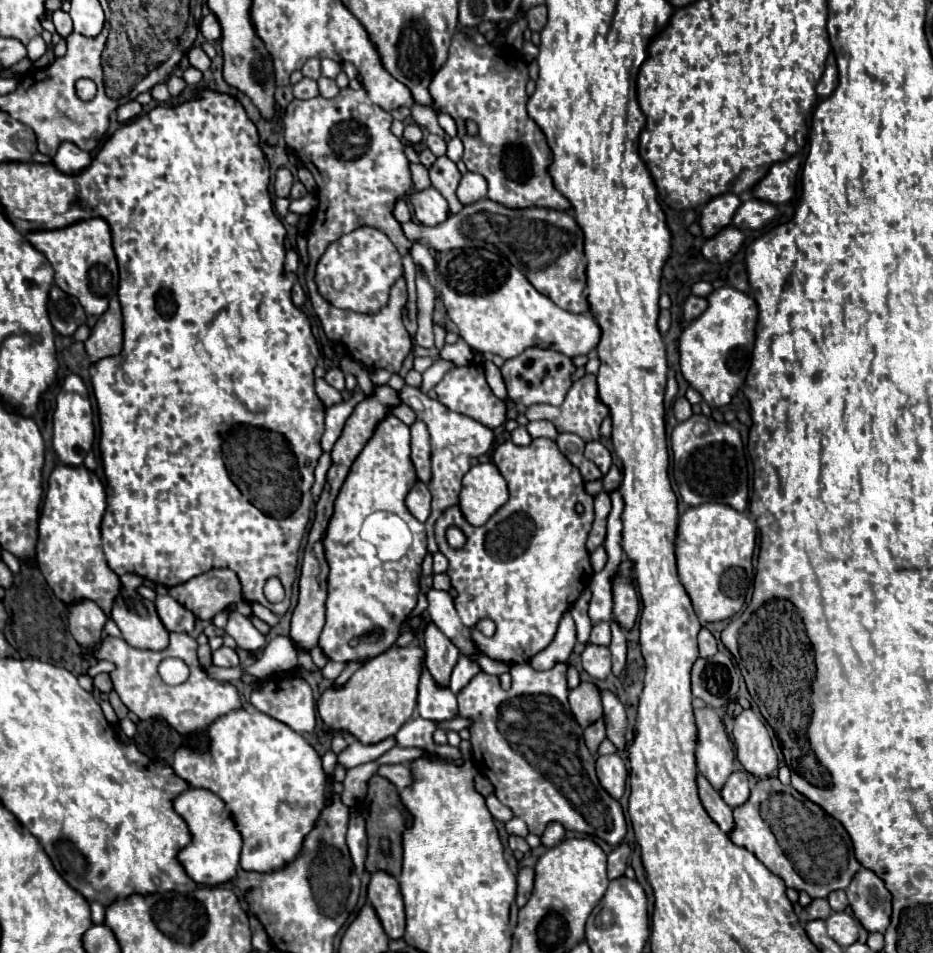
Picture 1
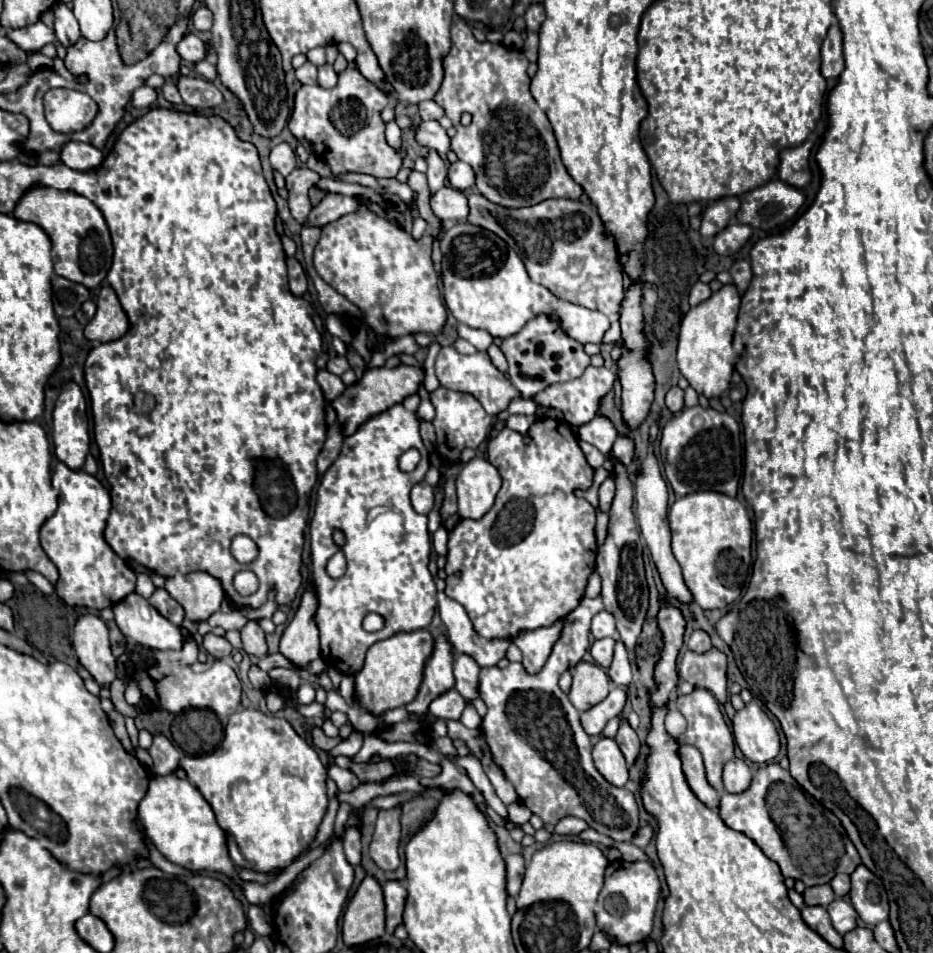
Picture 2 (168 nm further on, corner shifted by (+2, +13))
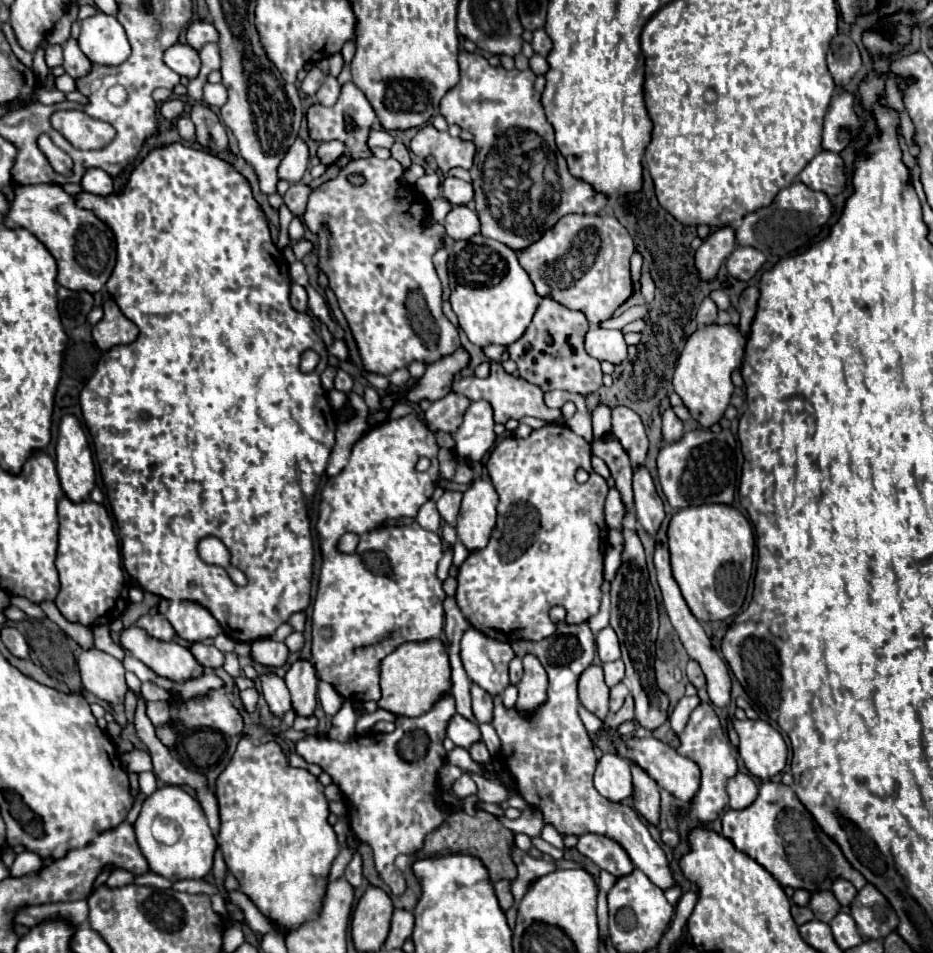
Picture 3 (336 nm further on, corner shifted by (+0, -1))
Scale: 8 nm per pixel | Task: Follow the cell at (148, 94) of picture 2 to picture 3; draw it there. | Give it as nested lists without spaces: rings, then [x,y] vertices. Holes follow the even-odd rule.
[[[166,100],[166,102],[160,106],[160,114],[162,114],[164,118],[168,118],[168,120],[182,116],[182,112],[184,112],[184,102],[180,102],[180,100]]]

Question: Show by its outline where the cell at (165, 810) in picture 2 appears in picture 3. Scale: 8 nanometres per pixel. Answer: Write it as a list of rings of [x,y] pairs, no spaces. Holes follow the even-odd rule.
[[[164,786],[164,788],[158,788],[152,796],[148,796],[142,806],[142,812],[134,824],[134,832],[138,838],[140,850],[142,850],[144,858],[148,860],[148,866],[154,874],[160,874],[160,876],[176,882],[176,880],[184,880],[184,878],[202,880],[212,870],[212,860],[214,860],[214,852],[218,846],[216,838],[208,826],[208,820],[206,820],[206,814],[204,814],[200,802],[196,798],[192,798],[180,786]],[[158,826],[162,826],[162,834],[168,836],[168,842],[172,842],[172,846],[160,844],[162,838],[160,838]]]

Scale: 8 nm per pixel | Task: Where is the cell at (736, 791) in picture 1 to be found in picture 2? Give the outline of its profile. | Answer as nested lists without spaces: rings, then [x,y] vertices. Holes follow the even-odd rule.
[[[732,758],[724,766],[724,790],[726,792],[744,792],[752,782],[752,772],[748,764],[740,758]]]

